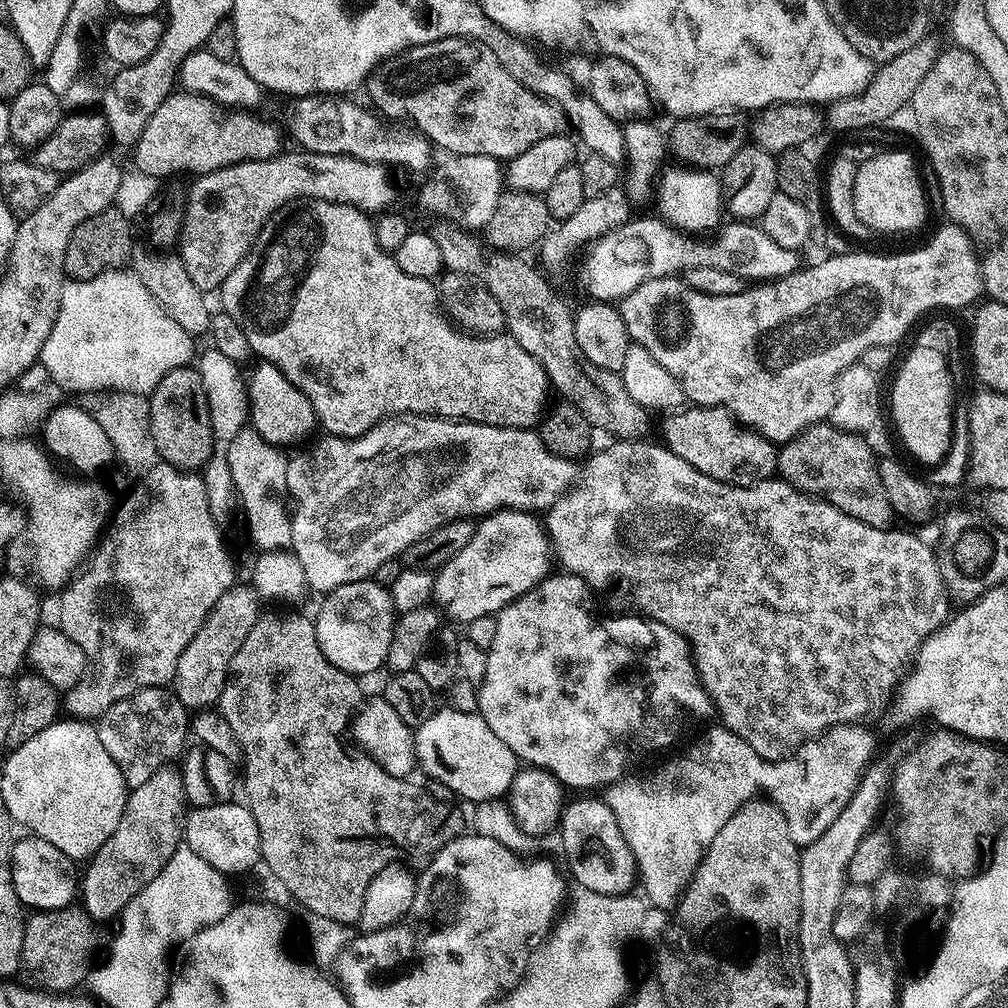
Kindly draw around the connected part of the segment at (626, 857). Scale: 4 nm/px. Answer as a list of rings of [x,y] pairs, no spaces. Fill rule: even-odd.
[[[603,799],[572,800],[560,813],[560,844],[568,855],[568,868],[580,888],[589,888],[603,896],[623,896],[633,891],[638,880],[636,859],[618,830],[618,818]],[[633,884],[633,888],[632,888]]]

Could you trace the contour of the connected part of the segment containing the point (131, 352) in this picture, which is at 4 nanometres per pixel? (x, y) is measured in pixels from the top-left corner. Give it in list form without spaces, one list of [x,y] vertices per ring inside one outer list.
[[[113,268],[89,280],[69,279],[65,283],[58,318],[54,318],[54,330],[50,330],[46,346],[42,346],[38,364],[45,368],[48,378],[72,394],[111,390],[149,397],[170,370],[186,368],[193,363],[192,340],[193,333],[182,330],[182,326],[166,314],[154,294],[142,286],[135,271]]]

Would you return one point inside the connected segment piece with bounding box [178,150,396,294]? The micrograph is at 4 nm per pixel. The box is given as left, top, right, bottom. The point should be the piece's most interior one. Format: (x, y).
(225, 210)

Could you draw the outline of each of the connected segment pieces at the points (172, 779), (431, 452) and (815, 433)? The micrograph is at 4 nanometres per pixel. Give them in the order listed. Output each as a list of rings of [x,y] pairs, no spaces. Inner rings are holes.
[[[165,766],[158,769],[147,782],[142,782],[142,786],[131,789],[127,793],[125,809],[115,827],[113,834],[103,842],[101,848],[97,850],[87,861],[86,867],[82,872],[82,887],[79,889],[78,896],[82,901],[85,912],[90,914],[90,918],[97,922],[103,920],[115,921],[125,906],[170,862],[174,850],[181,847],[184,834],[184,817],[186,815],[186,801],[184,798],[184,787],[182,786],[182,774],[180,768],[176,766]]]
[[[401,414],[391,418],[385,418],[379,424],[374,425],[368,432],[360,436],[345,438],[342,436],[325,435],[324,440],[317,442],[313,448],[300,452],[289,459],[286,466],[287,495],[296,499],[296,508],[291,513],[292,517],[292,542],[290,551],[298,558],[302,566],[302,574],[306,574],[306,582],[313,593],[327,594],[333,592],[338,586],[346,586],[350,582],[367,580],[372,578],[375,570],[382,562],[399,557],[418,538],[438,530],[451,520],[465,518],[483,518],[492,515],[493,512],[511,510],[514,512],[531,512],[540,514],[552,507],[562,493],[572,487],[578,468],[575,463],[561,456],[550,454],[542,442],[539,431],[530,428],[503,428],[502,426],[486,426],[485,424],[470,424],[459,420],[437,418],[434,416],[413,416]]]
[[[830,422],[810,426],[779,449],[776,457],[779,479],[793,484],[807,496],[825,500],[842,510],[842,514],[858,518],[858,522],[866,522],[866,526],[891,528],[894,513],[890,498],[886,498],[886,490],[882,490],[878,456],[872,453],[871,446],[864,440],[867,439],[863,435],[843,432]]]

